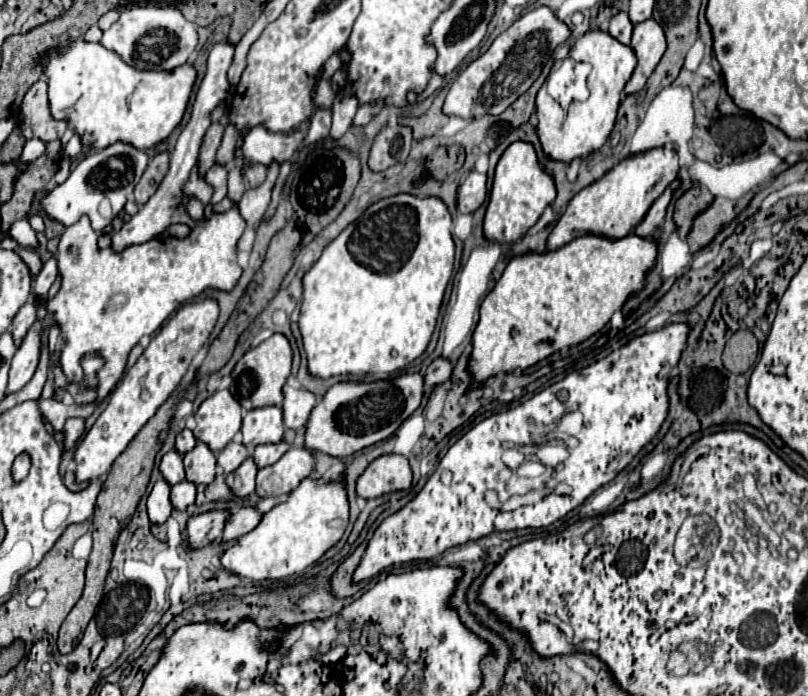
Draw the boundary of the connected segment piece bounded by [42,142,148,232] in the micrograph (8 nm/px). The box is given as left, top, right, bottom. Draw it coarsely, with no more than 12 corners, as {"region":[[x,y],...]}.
{"region":[[116,142],[46,190],[48,218],[100,232],[124,210],[146,152]]}

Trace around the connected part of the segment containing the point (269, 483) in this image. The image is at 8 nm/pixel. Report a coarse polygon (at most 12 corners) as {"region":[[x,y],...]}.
{"region":[[290,448],[258,470],[256,494],[282,496],[314,470],[314,452]]}

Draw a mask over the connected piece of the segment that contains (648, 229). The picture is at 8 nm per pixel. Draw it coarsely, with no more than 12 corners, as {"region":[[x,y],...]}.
{"region":[[678,182],[650,206],[636,226],[636,236],[652,236],[664,220]]}

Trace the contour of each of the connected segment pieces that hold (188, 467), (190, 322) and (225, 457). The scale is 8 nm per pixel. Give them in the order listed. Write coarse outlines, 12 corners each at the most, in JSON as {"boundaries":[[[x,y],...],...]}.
{"boundaries":[[[204,442],[184,454],[186,480],[210,484],[214,452]],[[188,302],[156,332],[78,442],[76,482],[104,476],[168,400],[218,320]],[[240,442],[218,452],[226,474],[234,472],[250,454]]]}

